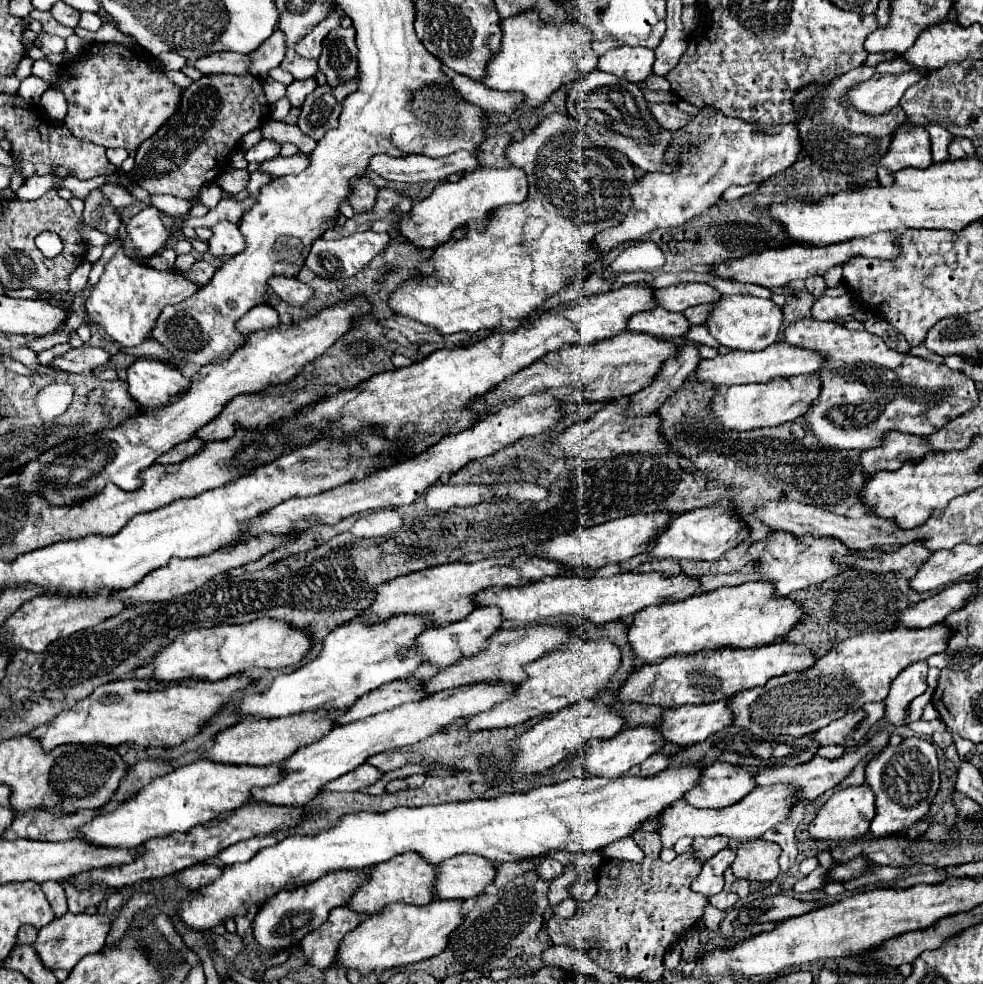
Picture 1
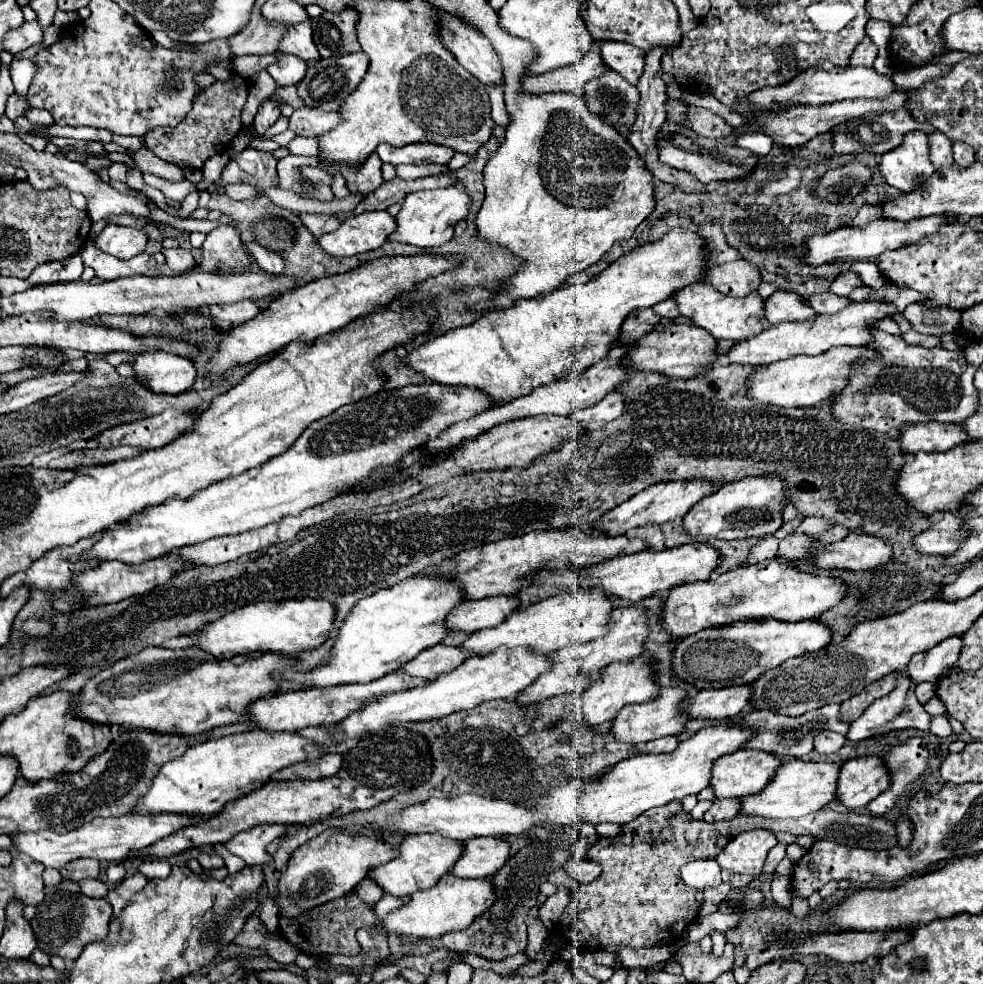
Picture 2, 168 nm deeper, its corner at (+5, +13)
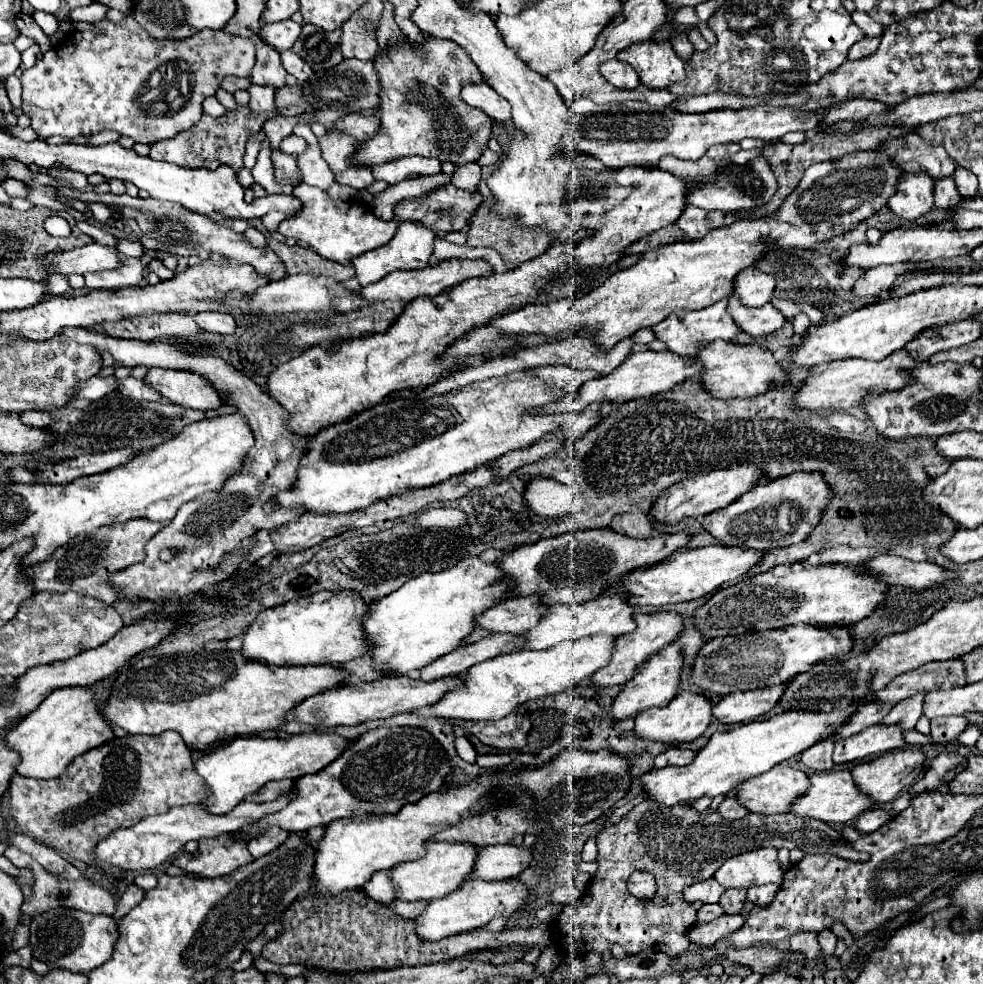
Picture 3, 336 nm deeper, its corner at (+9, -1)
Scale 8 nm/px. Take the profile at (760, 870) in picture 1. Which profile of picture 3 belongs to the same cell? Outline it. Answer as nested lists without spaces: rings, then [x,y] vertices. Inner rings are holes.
[[[757,848],[723,862],[715,878],[725,888],[751,888],[761,884],[781,884],[783,872],[777,868],[777,848]]]

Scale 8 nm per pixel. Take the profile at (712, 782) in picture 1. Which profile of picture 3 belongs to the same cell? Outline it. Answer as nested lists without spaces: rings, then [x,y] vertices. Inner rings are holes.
[[[777,764],[765,774],[737,784],[737,802],[755,814],[783,814],[785,808],[809,786],[805,772]]]

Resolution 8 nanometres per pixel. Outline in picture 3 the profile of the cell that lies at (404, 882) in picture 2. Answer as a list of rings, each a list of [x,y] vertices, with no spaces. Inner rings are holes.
[[[427,842],[425,848],[427,848],[427,854],[423,858],[397,864],[397,868],[391,870],[391,882],[395,890],[399,892],[399,900],[407,900],[407,902],[427,900],[429,902],[433,898],[443,898],[449,892],[453,892],[453,888],[457,888],[457,884],[461,884],[461,880],[465,880],[469,872],[473,870],[477,848],[471,844]]]

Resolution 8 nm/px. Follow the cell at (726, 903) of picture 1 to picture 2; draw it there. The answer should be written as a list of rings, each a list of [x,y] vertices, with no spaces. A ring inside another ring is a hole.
[[[721,884],[717,888],[705,888],[703,890],[703,904],[701,904],[701,912],[699,912],[699,920],[707,914],[717,912],[717,906],[723,902],[723,898],[731,892],[729,884]]]

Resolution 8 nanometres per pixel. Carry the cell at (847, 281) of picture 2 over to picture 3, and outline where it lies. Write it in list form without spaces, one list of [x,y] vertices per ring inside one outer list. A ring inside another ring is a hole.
[[[895,264],[895,266],[877,266],[867,270],[851,288],[851,294],[855,298],[867,298],[867,296],[881,296],[889,290],[889,286],[895,282],[899,274],[905,272],[905,268],[931,268],[931,264]]]

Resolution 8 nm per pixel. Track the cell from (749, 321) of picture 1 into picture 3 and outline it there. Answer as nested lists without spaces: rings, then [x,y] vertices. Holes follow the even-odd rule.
[[[727,298],[719,300],[713,306],[707,306],[703,310],[695,310],[695,312],[681,312],[681,314],[669,314],[663,322],[659,322],[657,326],[653,326],[655,334],[659,340],[663,340],[667,344],[667,348],[675,354],[681,356],[691,356],[695,354],[699,348],[699,342],[711,342],[711,340],[725,340],[735,344],[737,342],[737,334],[741,332],[741,328],[737,326],[737,322],[731,318],[731,314],[727,312]]]

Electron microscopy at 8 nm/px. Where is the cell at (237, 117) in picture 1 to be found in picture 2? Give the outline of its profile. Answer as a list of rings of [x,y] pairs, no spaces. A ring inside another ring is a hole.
[[[237,74],[231,76],[227,82],[215,82],[213,86],[207,86],[197,100],[193,102],[193,110],[187,114],[187,118],[175,126],[175,128],[157,128],[147,132],[145,146],[159,156],[161,160],[169,162],[185,162],[193,168],[203,168],[205,160],[217,152],[227,150],[231,140],[241,130],[241,110],[247,102],[249,82]]]

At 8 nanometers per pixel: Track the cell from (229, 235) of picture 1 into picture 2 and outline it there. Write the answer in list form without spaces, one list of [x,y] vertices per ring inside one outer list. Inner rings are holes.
[[[219,226],[207,234],[201,248],[201,262],[193,266],[193,272],[215,270],[249,270],[251,256],[243,250],[243,242],[235,228]]]

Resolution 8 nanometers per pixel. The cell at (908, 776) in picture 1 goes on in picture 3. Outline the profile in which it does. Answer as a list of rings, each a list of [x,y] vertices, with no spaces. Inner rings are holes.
[[[873,808],[873,810],[867,810],[863,812],[859,818],[857,818],[857,830],[859,832],[875,832],[877,828],[881,828],[885,822],[889,822],[889,812],[887,810],[881,810],[881,808]]]

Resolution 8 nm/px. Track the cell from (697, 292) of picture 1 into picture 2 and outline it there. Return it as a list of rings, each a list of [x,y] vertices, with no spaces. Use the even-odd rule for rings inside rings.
[[[733,260],[719,266],[711,266],[703,282],[713,284],[717,290],[729,296],[745,296],[757,292],[761,284],[761,272],[747,260]]]

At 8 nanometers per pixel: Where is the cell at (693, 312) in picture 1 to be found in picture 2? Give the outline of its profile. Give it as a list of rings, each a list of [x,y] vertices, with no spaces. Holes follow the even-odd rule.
[[[671,298],[671,300],[665,300],[665,302],[657,304],[657,306],[653,306],[653,310],[655,310],[661,318],[677,318],[677,316],[679,316],[673,298]]]

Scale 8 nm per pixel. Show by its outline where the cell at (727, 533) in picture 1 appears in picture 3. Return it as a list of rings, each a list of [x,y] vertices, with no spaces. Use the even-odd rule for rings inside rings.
[[[789,474],[765,484],[755,484],[753,490],[739,496],[733,504],[707,514],[701,526],[723,546],[767,552],[797,544],[817,526],[819,512],[829,504],[831,490],[821,474]]]

